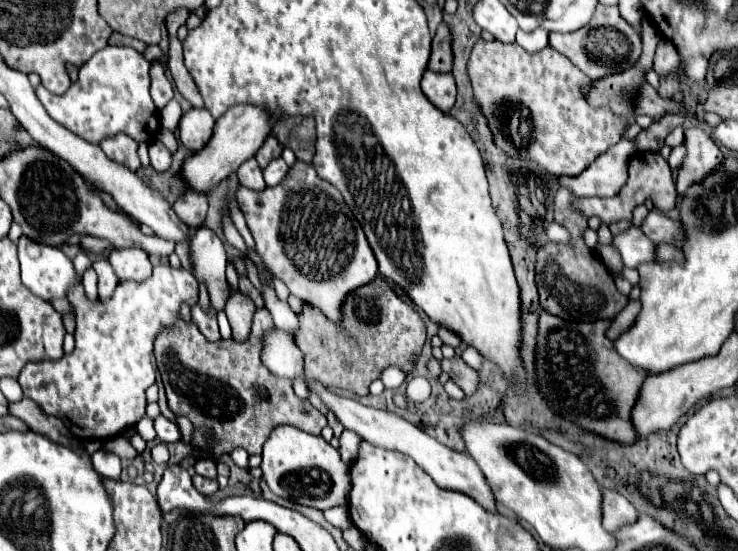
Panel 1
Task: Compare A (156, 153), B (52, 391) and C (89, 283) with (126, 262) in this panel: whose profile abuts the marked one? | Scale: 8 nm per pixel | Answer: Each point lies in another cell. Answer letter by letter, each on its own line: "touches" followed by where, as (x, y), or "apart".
A: apart
B: touches (138, 281)
C: apart

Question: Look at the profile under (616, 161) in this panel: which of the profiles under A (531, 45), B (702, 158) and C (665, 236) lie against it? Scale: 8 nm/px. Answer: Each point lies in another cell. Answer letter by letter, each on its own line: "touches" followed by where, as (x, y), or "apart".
A: apart
B: apart
C: apart

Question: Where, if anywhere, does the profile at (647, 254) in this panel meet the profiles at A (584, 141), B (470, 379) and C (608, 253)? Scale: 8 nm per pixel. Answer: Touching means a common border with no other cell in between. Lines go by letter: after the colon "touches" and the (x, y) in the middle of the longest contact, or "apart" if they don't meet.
A: apart
B: apart
C: touches (619, 254)

